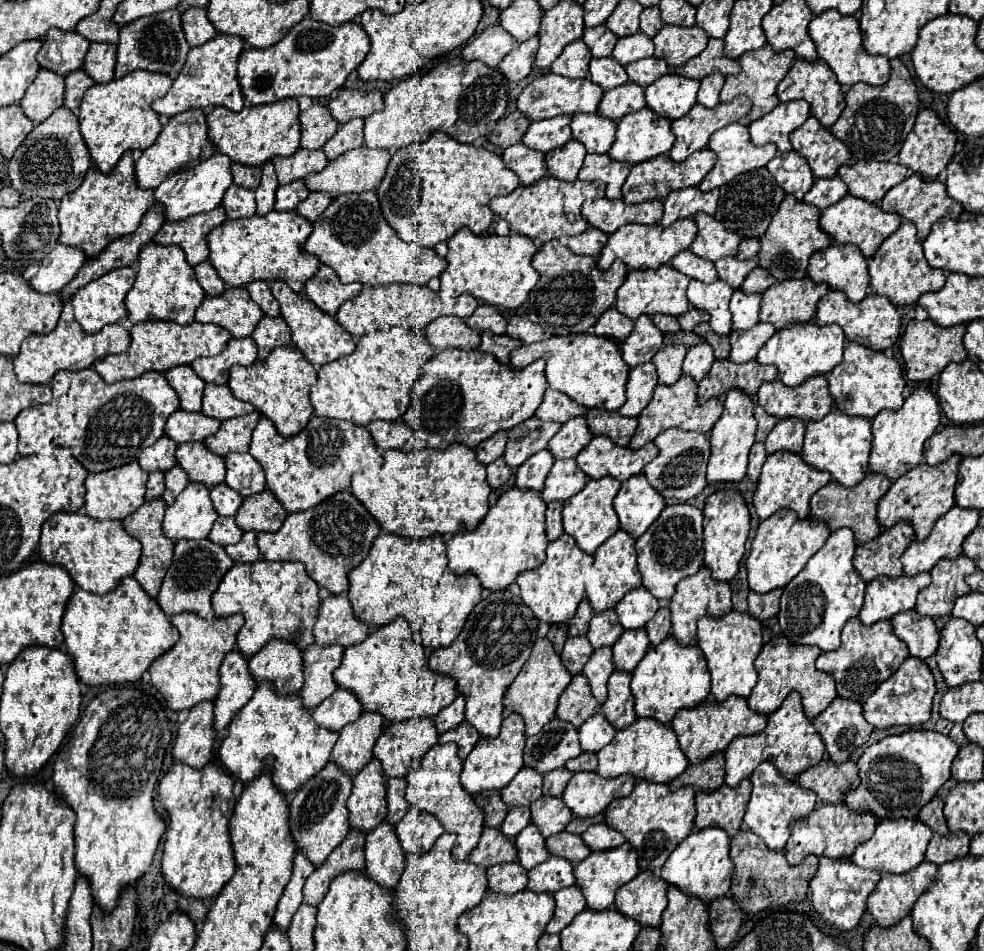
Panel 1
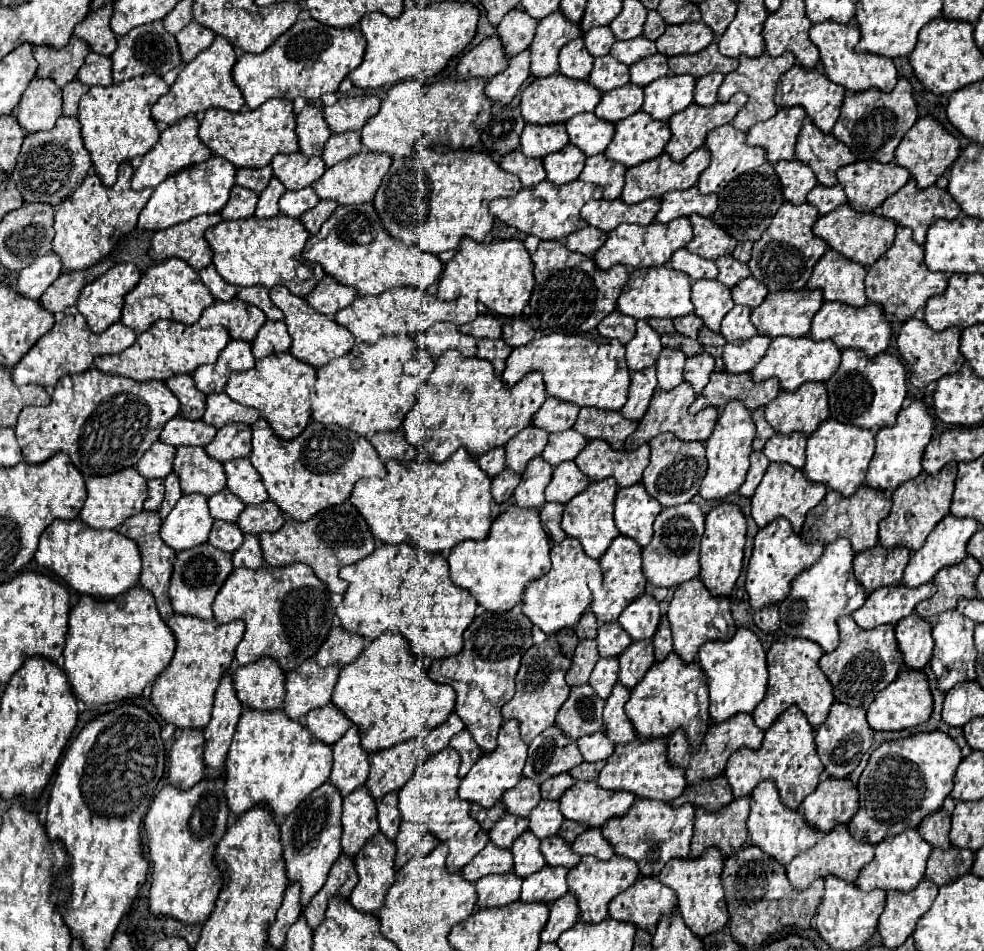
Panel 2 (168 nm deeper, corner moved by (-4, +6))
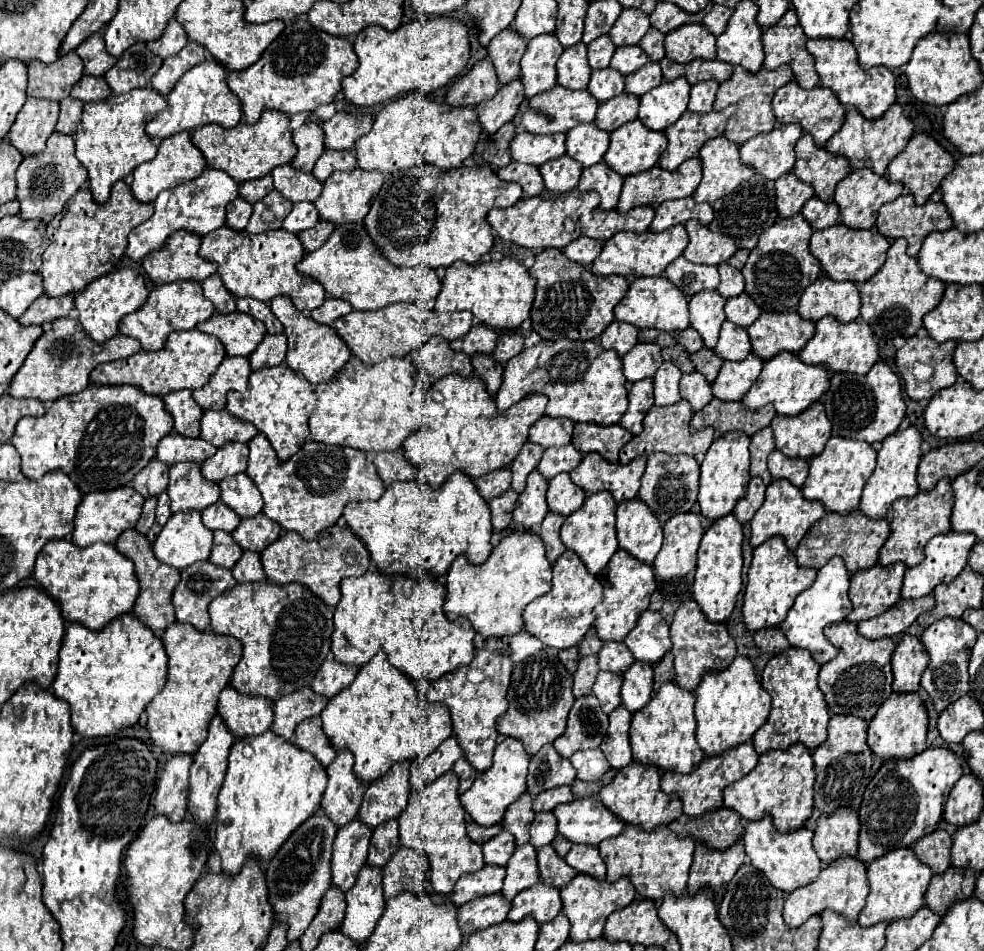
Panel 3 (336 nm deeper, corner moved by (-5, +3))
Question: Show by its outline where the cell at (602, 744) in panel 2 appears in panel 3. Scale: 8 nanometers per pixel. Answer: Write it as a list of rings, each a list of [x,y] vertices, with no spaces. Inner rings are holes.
[[[601,749],[577,751],[571,757],[571,765],[577,771],[577,779],[583,779],[587,783],[601,779],[609,771],[609,763],[607,763],[607,759],[603,759]]]

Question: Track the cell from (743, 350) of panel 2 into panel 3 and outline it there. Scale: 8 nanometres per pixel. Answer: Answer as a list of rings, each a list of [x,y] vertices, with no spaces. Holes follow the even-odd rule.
[[[749,355],[743,363],[723,363],[717,379],[711,385],[713,397],[721,401],[741,401],[759,377],[761,367],[763,361],[755,355]]]

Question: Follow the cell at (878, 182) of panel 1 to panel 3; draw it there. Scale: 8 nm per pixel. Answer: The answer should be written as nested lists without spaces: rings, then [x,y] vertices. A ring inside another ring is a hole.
[[[855,169],[851,171],[835,189],[835,203],[841,213],[841,223],[851,229],[871,229],[877,219],[877,211],[881,205],[895,201],[903,193],[901,183],[891,183],[881,175],[875,175],[869,169]]]

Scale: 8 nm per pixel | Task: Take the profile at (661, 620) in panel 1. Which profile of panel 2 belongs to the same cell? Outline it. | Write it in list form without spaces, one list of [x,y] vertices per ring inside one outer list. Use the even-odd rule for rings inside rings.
[[[662,616],[652,642],[654,642],[656,660],[662,660],[662,658],[668,656],[668,652],[672,652],[672,636],[670,636],[670,628],[668,628],[668,618],[666,616]]]

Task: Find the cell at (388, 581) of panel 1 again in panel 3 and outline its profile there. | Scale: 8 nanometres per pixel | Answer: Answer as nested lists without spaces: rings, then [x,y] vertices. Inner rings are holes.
[[[367,571],[361,577],[347,577],[341,583],[341,601],[335,607],[335,631],[331,635],[333,645],[333,657],[339,663],[361,667],[365,665],[373,655],[385,653],[389,663],[395,665],[401,673],[411,677],[413,681],[435,681],[447,673],[457,671],[463,665],[469,665],[471,659],[475,657],[475,647],[473,647],[473,637],[475,631],[467,623],[451,623],[443,615],[443,591],[445,587],[435,581],[423,577],[421,581],[417,579],[407,579],[407,577],[385,577],[379,571]]]

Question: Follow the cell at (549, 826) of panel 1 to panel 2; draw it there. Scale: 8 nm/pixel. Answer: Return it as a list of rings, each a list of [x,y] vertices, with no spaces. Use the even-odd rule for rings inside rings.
[[[540,800],[538,806],[530,812],[530,830],[542,840],[554,836],[564,822],[558,800]]]

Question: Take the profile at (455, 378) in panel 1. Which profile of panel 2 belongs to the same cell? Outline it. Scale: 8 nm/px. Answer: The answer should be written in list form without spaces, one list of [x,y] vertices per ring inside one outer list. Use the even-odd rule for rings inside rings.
[[[446,350],[420,388],[418,400],[404,420],[404,432],[416,448],[426,450],[436,462],[444,462],[458,448],[466,448],[476,458],[494,446],[506,446],[516,432],[532,424],[532,416],[544,402],[546,386],[542,372],[532,370],[508,388],[494,374],[490,360],[466,358],[460,352]]]

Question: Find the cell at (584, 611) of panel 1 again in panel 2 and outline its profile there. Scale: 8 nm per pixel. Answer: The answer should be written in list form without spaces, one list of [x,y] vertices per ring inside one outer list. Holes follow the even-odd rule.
[[[588,610],[588,612],[582,614],[582,618],[580,618],[580,622],[576,624],[574,632],[576,632],[576,636],[578,636],[580,640],[584,640],[584,638],[594,638],[594,636],[596,636],[596,628],[598,628],[598,620],[596,620],[596,616]]]

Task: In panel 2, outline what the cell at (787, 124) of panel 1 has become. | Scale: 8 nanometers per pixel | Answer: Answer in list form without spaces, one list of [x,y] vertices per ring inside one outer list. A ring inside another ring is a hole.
[[[798,106],[780,108],[770,120],[758,122],[748,130],[748,144],[766,148],[768,162],[792,160],[796,136],[806,120],[806,110]]]

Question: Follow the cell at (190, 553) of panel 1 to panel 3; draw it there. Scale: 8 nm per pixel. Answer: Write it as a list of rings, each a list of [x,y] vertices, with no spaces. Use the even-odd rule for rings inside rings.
[[[203,561],[203,563],[195,563],[191,567],[187,567],[187,571],[181,571],[181,581],[177,583],[175,591],[173,591],[173,607],[175,607],[175,615],[181,623],[191,623],[197,631],[207,631],[209,629],[209,613],[207,613],[207,607],[209,603],[223,595],[227,589],[235,587],[235,579],[231,575],[229,569],[221,569],[221,567],[215,567],[213,563],[209,561]]]

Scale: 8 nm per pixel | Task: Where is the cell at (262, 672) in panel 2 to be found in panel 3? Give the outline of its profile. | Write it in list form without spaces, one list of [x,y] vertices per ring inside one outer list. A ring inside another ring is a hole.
[[[227,687],[221,691],[217,715],[239,741],[243,737],[261,735],[271,727],[273,703],[267,703],[267,699],[243,699],[243,695],[235,695],[235,691]]]

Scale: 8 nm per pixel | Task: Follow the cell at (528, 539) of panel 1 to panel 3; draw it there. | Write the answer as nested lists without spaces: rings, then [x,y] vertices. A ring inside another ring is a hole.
[[[515,531],[507,535],[483,565],[471,565],[465,557],[457,557],[447,575],[445,615],[449,621],[467,619],[483,637],[509,637],[523,629],[523,609],[535,597],[551,589],[551,565],[539,535],[531,531]]]

